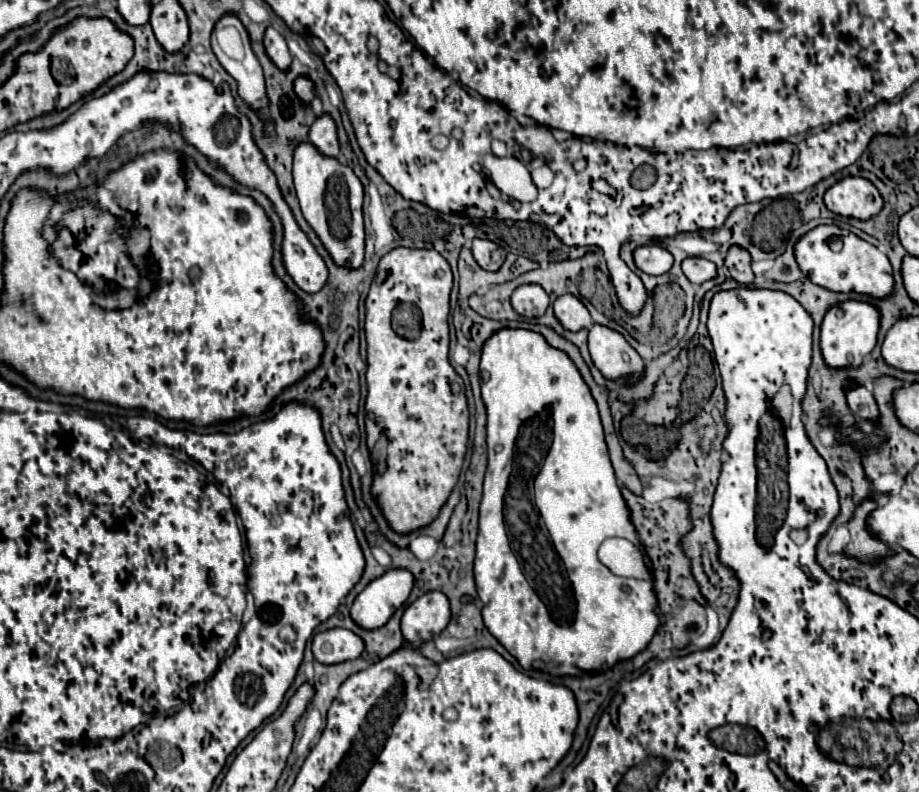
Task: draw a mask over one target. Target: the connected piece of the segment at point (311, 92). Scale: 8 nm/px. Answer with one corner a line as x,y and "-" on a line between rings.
299,77
299,79
295,81
295,93
297,93
297,97
301,99
301,103
305,103
305,105
311,103
313,97
315,97
315,87
313,87
311,79

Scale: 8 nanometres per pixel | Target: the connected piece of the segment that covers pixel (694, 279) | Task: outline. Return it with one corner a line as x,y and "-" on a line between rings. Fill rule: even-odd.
689,257
683,261
683,273
693,285
703,285
705,281
711,281
717,277
717,265
707,259

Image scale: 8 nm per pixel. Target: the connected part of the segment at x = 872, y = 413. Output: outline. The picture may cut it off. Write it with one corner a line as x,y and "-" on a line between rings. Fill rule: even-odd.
855,387
847,393
847,405
859,419
877,419
877,403
873,393
865,387

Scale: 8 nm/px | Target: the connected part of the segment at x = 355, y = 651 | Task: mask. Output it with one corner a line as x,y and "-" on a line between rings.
329,629
313,637
313,655
319,663
343,663
357,659
365,643
349,629

